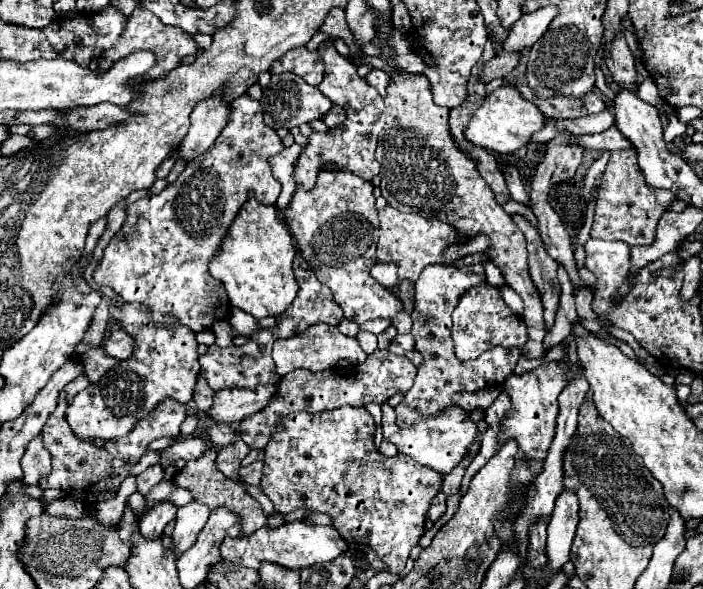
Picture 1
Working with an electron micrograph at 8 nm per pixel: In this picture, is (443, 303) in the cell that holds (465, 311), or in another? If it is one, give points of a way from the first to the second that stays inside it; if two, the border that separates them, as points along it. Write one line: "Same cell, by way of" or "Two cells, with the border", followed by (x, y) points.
Two cells, with the border (489, 283), (480, 284), (478, 287), (469, 289), (467, 294), (461, 297), (457, 307), (455, 307), (452, 314), (451, 331), (454, 349)

